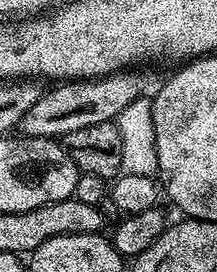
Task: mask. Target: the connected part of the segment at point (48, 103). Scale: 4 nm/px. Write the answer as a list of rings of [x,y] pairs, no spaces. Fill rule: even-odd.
[[[118,73],[100,79],[86,81],[61,81],[48,91],[42,90],[39,101],[27,113],[23,113],[19,131],[27,139],[60,140],[67,133],[75,133],[75,129],[84,129],[86,125],[112,123],[131,101],[142,98],[145,83],[137,73]]]

